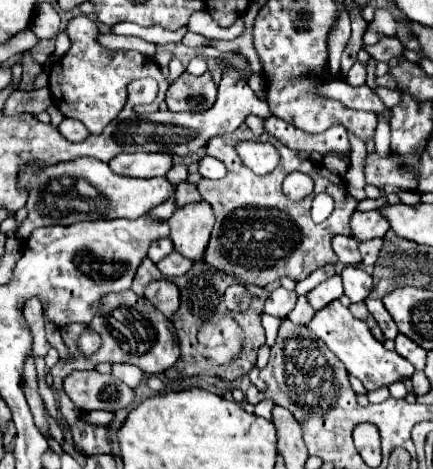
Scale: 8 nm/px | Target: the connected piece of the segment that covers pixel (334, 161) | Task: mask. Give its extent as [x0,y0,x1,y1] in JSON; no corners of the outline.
[324,157,350,177]

